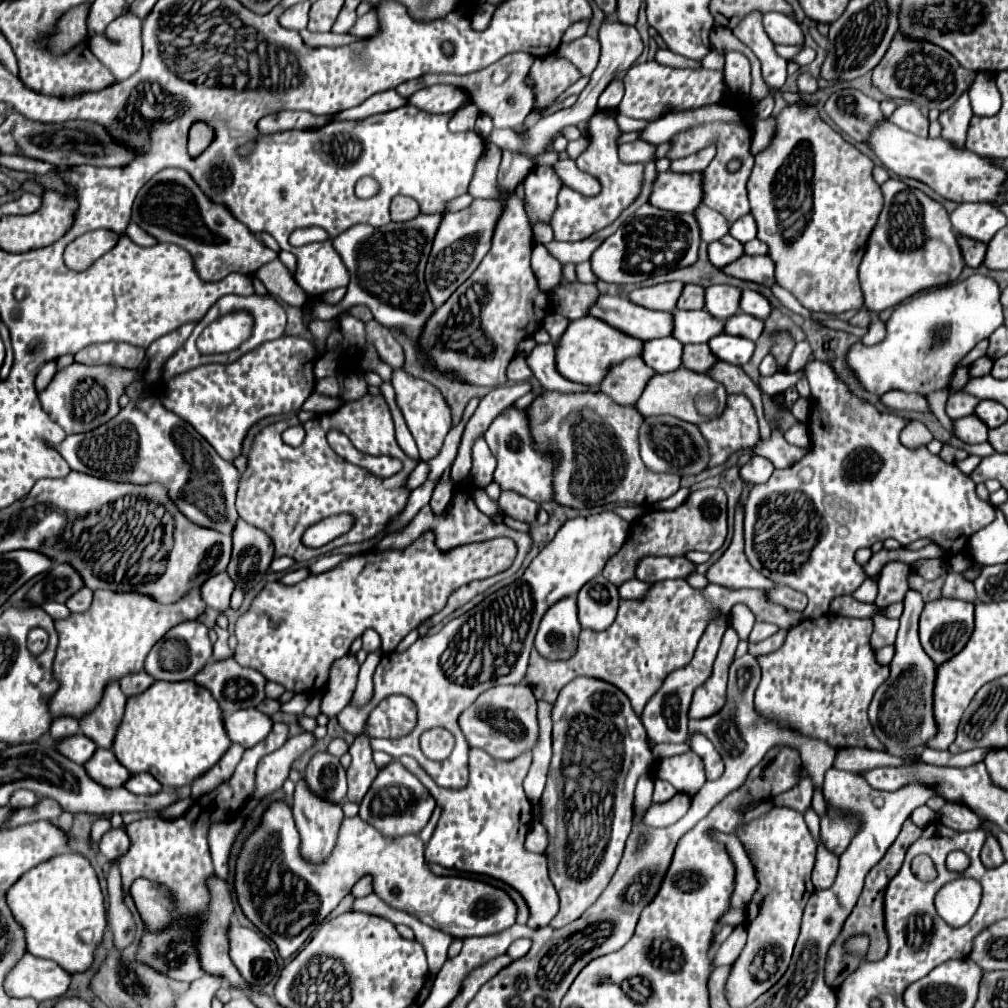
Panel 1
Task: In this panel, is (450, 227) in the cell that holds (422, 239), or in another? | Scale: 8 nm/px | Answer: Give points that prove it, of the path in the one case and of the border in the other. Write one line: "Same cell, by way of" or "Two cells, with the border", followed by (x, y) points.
Two cells, with the border (435, 308), (426, 287), (425, 268), (432, 250), (436, 231), (442, 222), (443, 214)

